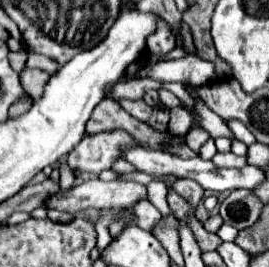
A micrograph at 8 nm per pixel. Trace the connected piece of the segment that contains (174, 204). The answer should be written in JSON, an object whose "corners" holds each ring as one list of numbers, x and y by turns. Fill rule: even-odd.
{"corners":[[171,191,171,193,167,195,167,201,169,201,169,207,175,211,175,215,177,215,181,221,185,219,187,213,195,213,195,209,189,207,189,205,187,205,175,191]]}

